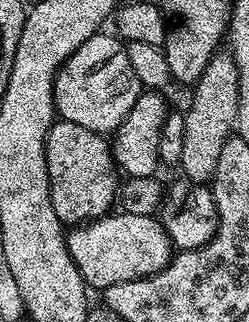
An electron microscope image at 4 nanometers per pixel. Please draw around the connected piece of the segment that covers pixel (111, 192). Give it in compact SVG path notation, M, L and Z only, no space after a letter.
M65 119L53 122L46 137L46 161L50 197L61 223L79 225L101 219L113 210L118 199L118 168L112 158L109 140L101 132L82 129L82 125L74 125Z

